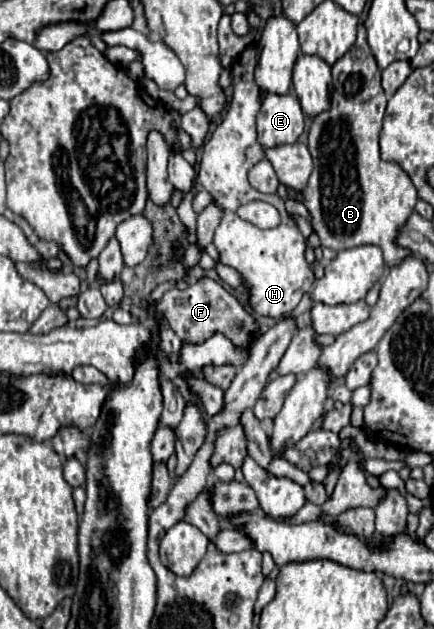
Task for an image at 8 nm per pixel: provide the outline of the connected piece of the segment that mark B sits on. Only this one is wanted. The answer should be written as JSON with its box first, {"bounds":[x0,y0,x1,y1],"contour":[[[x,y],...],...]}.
{"bounds":[302,23,418,267],"contour":[[[362,23],[358,25],[358,39],[352,45],[352,49],[332,67],[332,85],[334,91],[332,91],[330,111],[318,115],[312,121],[310,135],[308,135],[308,149],[314,159],[314,171],[302,197],[306,209],[310,211],[310,225],[314,233],[320,237],[320,243],[324,247],[342,251],[358,245],[378,245],[384,253],[384,263],[388,267],[396,267],[406,257],[412,255],[410,249],[396,245],[396,239],[402,227],[406,225],[406,221],[410,219],[410,215],[414,213],[418,195],[410,177],[396,163],[384,161],[382,165],[380,159],[378,133],[382,129],[382,117],[386,111],[386,95],[384,89],[380,87],[380,69],[366,41],[366,29]]]}

